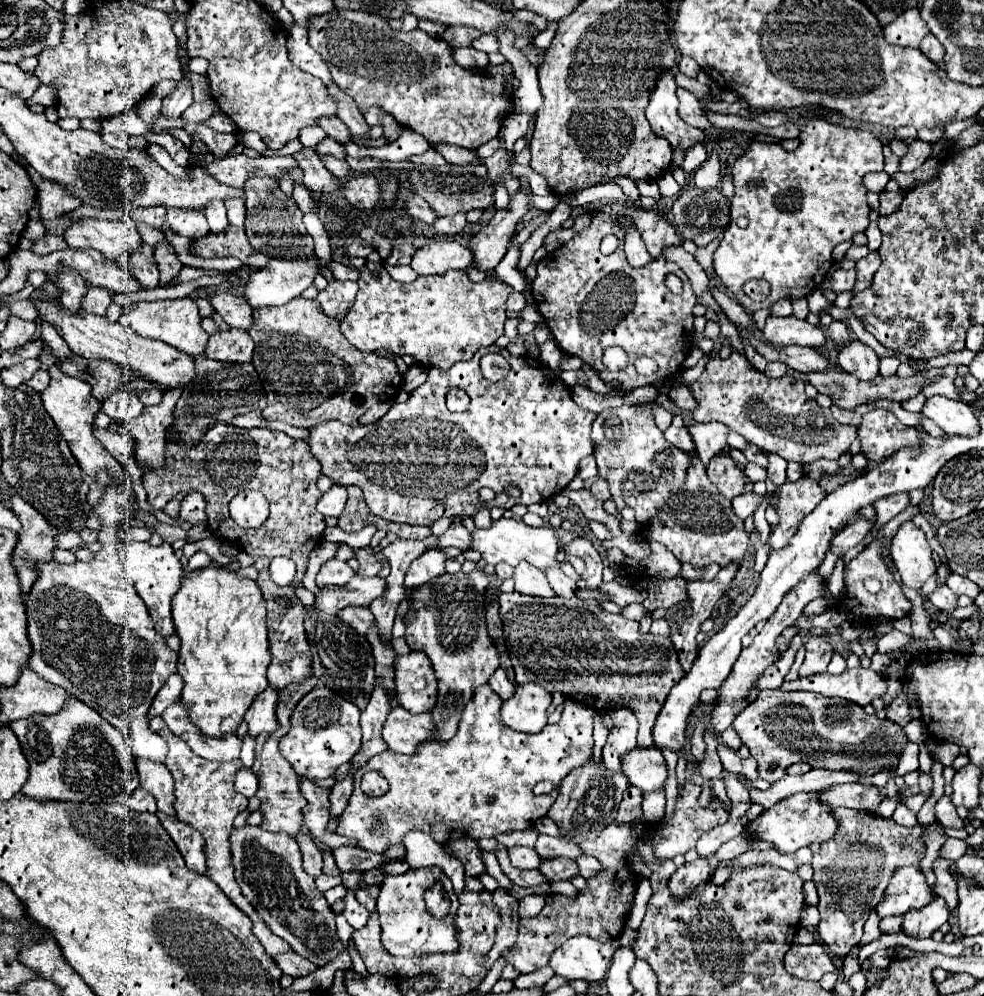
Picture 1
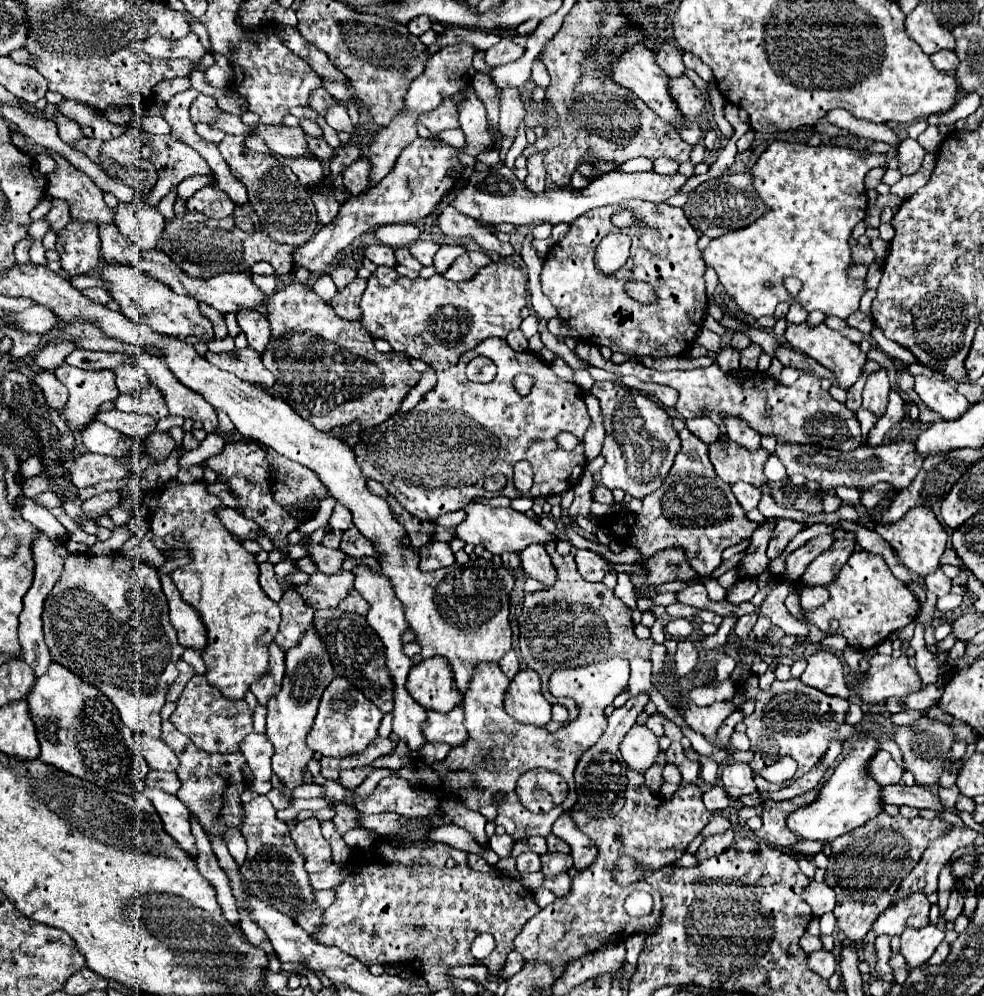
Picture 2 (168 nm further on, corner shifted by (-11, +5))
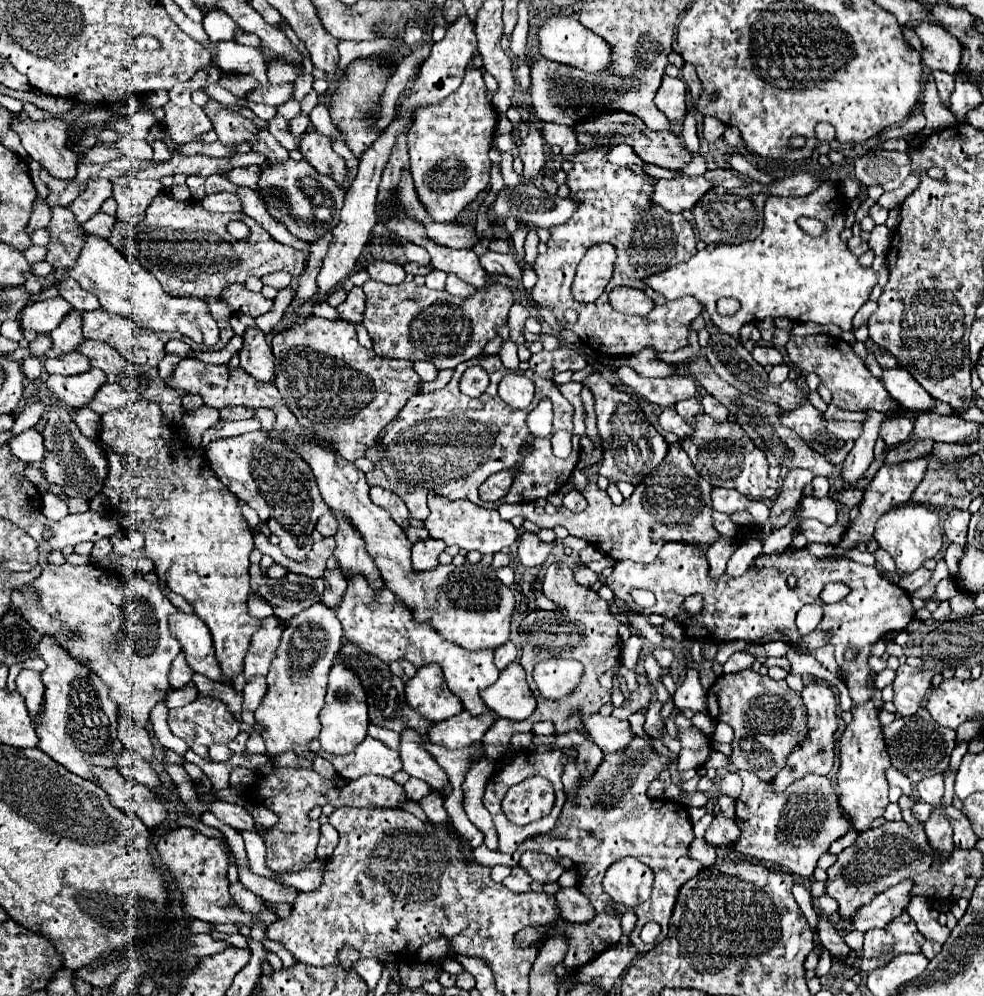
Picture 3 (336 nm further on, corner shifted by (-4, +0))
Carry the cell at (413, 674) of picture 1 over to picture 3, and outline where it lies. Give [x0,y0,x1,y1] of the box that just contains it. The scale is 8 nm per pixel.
[406,665,464,723]

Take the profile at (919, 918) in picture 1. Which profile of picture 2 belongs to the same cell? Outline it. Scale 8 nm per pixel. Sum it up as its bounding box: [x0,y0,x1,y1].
[901,924,943,966]

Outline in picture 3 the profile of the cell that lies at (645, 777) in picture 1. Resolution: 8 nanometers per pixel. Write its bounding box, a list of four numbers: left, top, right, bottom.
[582,713,634,753]

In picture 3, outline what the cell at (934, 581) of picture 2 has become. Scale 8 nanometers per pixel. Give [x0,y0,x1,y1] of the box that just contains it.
[900,567,932,593]

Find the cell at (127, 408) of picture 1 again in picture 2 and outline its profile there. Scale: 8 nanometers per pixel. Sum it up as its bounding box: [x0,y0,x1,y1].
[115,364,149,394]

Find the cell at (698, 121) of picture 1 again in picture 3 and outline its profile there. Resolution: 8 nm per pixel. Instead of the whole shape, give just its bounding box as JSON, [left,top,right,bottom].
[656,75,686,119]

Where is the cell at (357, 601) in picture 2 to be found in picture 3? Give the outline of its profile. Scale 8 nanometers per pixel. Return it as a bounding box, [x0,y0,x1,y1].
[322,565,346,609]

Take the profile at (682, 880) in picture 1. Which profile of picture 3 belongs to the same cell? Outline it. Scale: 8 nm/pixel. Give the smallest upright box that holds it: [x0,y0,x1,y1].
[706,815,738,847]

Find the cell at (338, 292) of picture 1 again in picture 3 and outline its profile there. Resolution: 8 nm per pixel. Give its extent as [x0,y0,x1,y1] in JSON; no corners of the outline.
[338,287,366,323]

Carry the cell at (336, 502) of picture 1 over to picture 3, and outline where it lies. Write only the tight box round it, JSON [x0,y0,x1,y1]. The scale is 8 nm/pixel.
[316,513,338,537]

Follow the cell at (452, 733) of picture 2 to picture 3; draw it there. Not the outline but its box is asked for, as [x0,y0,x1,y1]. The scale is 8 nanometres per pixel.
[428,711,498,749]

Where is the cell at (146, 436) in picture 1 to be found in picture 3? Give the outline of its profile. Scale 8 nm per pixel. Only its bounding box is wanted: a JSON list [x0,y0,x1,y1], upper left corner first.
[88,383,136,413]

